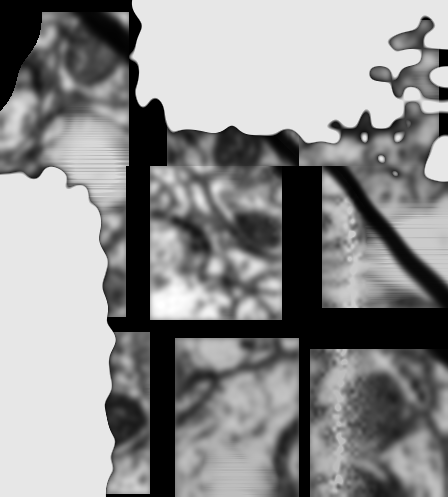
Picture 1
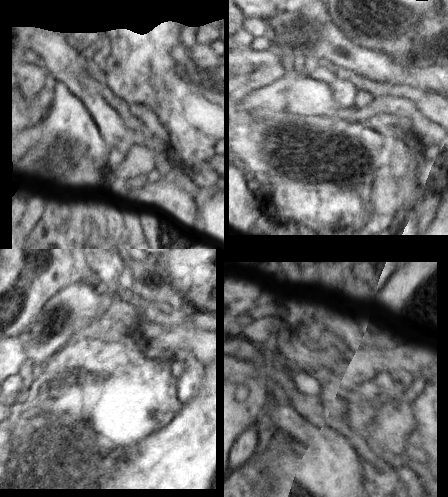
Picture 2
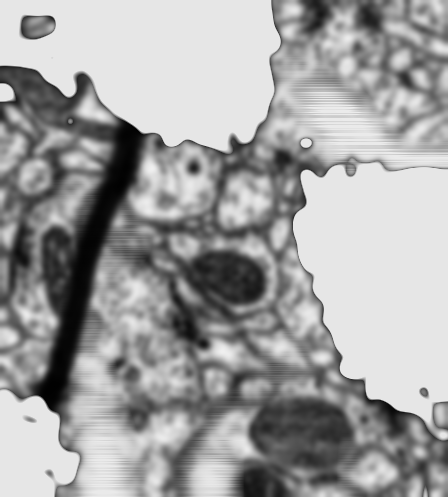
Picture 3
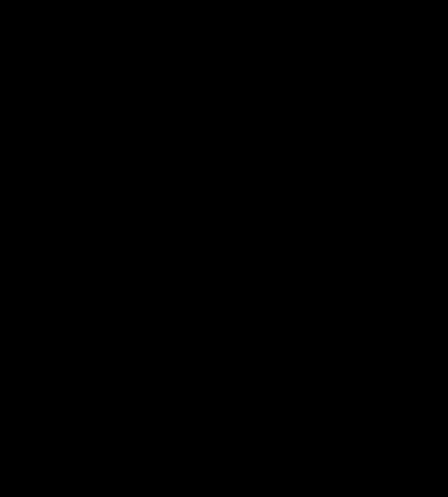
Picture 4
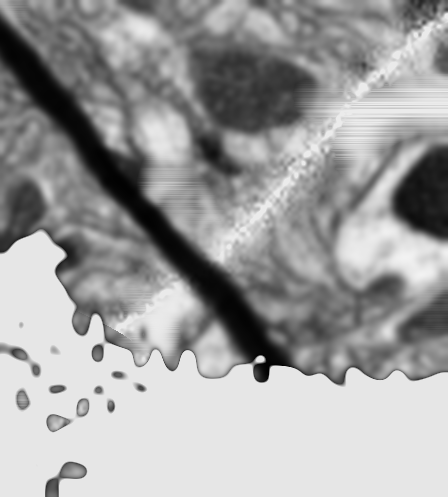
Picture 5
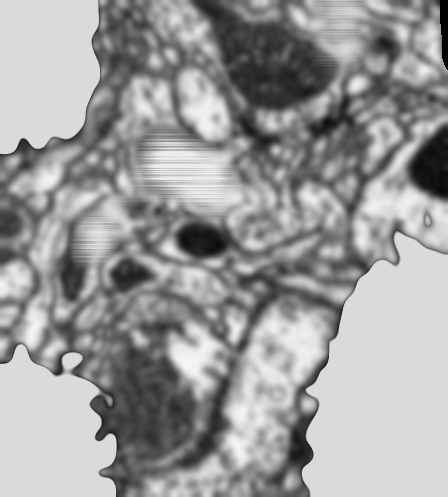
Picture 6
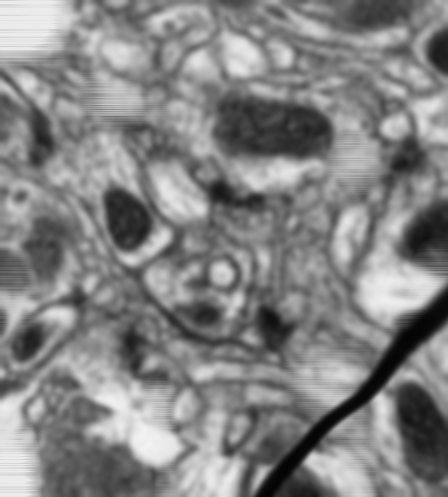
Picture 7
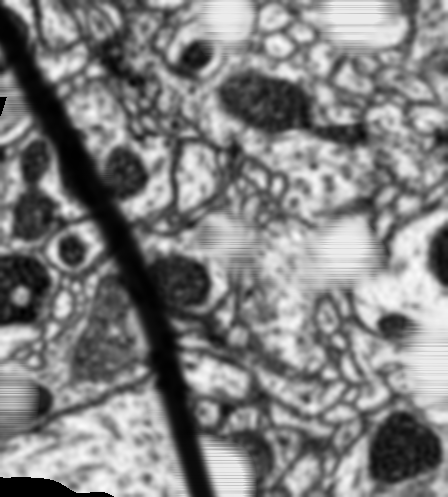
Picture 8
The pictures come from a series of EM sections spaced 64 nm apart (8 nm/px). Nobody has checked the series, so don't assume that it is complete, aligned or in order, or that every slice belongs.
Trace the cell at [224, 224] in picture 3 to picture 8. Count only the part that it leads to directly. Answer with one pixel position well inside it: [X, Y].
[196, 170]

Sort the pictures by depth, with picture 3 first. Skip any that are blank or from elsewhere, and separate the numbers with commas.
3, 8, 1, 7, 2, 5, 6

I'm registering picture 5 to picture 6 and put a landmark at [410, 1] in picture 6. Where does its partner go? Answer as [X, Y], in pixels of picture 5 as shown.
[388, 20]

